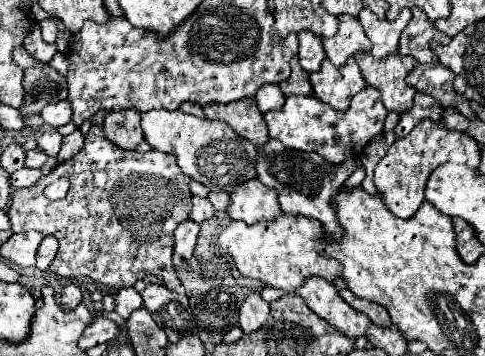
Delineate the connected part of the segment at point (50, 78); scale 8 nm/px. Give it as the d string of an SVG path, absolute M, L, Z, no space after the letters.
M49 64L25 68L23 88L25 88L25 102L19 108L23 118L31 114L39 114L41 108L47 104L67 100L65 76L61 76Z

